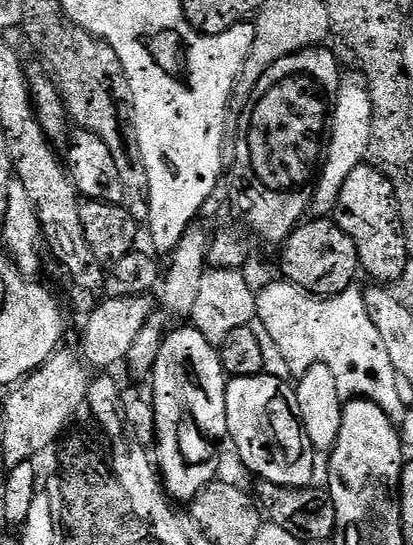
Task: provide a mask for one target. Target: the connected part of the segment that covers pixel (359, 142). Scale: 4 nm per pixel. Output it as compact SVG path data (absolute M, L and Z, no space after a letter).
M351 70L342 77L335 106L331 110L331 130L327 137L327 150L325 163L321 169L321 175L315 184L315 199L313 212L316 217L327 218L334 213L341 198L341 186L345 186L349 174L357 170L359 164L367 159L369 150L369 130L373 118L373 108L369 102L367 86L358 72Z

